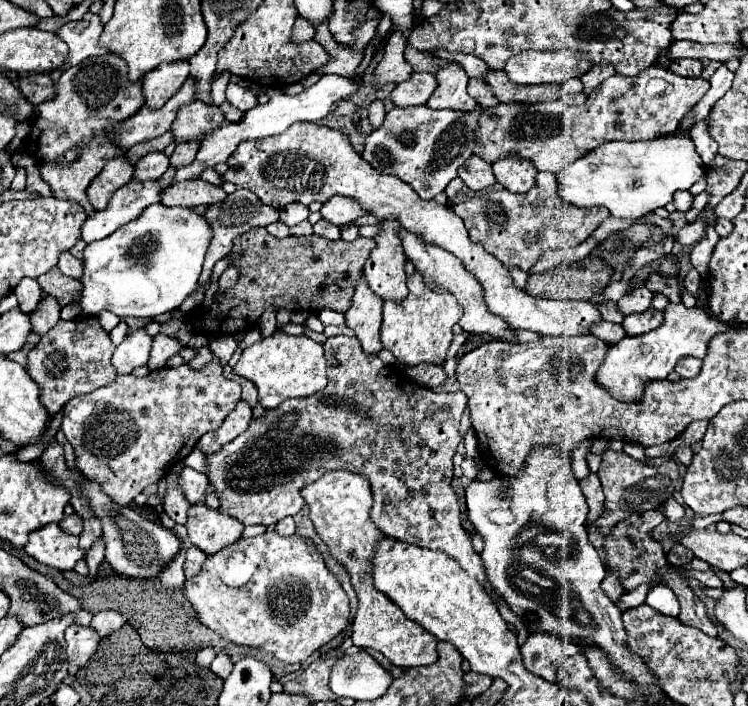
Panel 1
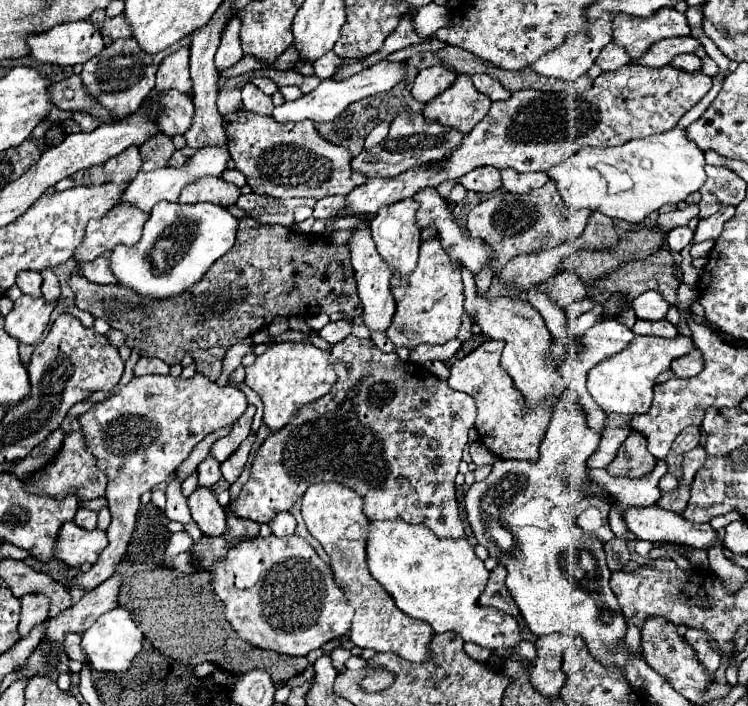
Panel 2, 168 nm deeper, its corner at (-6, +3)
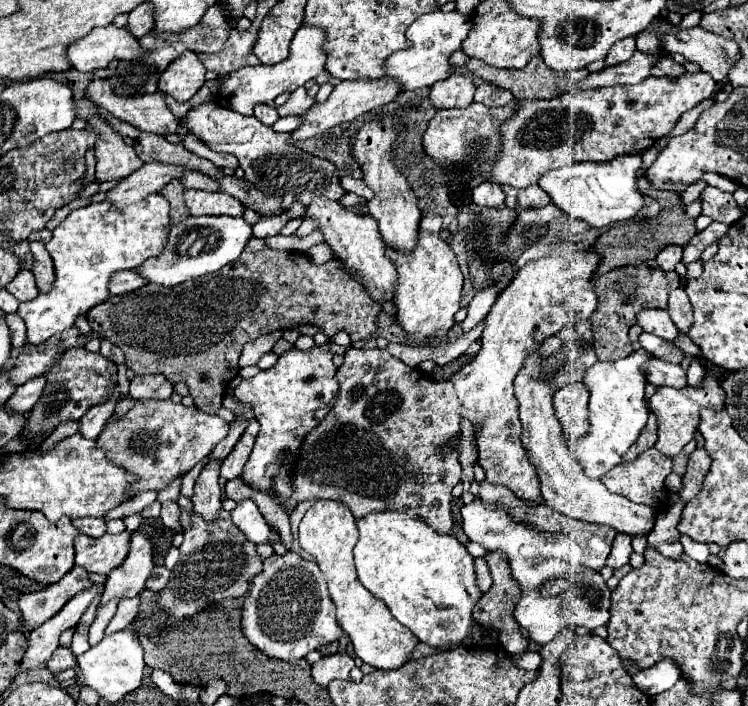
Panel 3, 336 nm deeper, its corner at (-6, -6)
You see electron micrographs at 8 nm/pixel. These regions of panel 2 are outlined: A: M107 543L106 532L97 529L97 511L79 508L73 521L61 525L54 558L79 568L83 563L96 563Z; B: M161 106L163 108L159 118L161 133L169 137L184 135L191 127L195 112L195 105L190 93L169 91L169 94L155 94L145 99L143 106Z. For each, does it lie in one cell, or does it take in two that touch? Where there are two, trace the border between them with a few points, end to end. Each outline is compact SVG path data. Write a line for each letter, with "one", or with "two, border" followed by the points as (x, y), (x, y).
A: two, border (72, 522), (75, 522), (81, 528), (96, 529)
B: one

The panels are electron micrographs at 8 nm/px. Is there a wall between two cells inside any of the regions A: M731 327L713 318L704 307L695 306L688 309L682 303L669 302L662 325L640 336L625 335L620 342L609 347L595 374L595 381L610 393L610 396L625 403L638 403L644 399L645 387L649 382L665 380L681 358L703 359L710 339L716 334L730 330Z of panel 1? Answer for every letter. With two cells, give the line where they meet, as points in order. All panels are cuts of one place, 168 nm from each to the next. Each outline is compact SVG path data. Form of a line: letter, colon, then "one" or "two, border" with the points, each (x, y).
A: one

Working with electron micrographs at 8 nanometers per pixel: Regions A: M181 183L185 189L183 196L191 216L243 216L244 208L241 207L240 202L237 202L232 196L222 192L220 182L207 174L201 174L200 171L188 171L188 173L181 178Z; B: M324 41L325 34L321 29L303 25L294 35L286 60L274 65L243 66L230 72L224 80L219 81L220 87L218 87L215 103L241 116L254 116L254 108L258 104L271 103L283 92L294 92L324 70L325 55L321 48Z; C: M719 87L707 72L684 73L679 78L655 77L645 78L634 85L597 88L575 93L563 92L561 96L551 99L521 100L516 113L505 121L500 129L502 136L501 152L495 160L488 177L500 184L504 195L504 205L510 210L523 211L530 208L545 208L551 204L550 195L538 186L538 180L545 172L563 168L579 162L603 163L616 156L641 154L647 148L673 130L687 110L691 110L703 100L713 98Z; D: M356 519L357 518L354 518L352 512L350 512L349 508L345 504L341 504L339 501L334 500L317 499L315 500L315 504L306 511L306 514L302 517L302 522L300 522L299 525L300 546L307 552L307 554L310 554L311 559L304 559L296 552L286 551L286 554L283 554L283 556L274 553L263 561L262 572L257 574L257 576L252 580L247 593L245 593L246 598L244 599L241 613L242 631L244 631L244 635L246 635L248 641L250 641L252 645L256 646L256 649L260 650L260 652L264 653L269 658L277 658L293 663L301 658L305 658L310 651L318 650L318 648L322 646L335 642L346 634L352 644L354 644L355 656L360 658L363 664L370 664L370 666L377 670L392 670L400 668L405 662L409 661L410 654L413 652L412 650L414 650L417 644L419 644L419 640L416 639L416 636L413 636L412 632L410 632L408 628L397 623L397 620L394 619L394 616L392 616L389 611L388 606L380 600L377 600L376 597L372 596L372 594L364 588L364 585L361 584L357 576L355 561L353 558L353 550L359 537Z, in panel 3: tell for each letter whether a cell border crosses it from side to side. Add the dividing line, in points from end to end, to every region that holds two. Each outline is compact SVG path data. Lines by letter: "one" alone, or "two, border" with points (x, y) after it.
A: two, border (185, 189), (195, 188), (207, 191), (220, 191)
B: one
C: two, border (537, 183), (526, 187), (516, 187), (508, 184), (501, 185)
D: two, border (311, 559), (319, 567), (327, 594), (335, 608), (337, 624), (345, 633)

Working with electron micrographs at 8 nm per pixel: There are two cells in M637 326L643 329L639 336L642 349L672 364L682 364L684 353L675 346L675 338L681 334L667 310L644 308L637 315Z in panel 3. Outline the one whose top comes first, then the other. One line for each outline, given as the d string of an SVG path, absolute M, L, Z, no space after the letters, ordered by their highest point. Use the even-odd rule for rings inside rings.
M644 308L637 315L637 326L653 336L669 341L669 343L675 343L675 338L681 334L670 319L667 310Z
M643 331L642 335L639 336L639 342L642 349L652 354L652 357L679 365L684 360L684 353L675 346L675 343L669 343L667 340L649 334L649 332Z

